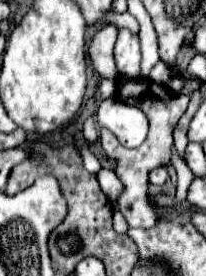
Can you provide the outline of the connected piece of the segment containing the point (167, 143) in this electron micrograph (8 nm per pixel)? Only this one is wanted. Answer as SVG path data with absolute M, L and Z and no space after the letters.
M127 75L117 77L117 93L115 93L115 97L121 103L141 107L145 111L145 115L149 117L149 135L147 135L145 143L141 147L135 147L135 149L123 147L113 133L109 133L107 129L101 129L101 145L103 145L105 153L107 153L107 157L115 159L115 175L123 183L123 191L121 191L121 195L117 199L117 207L125 215L129 227L149 229L149 227L153 227L153 223L157 223L159 217L157 217L157 213L155 213L155 209L151 205L151 199L149 199L147 173L153 167L169 165L171 149L173 149L173 129L175 129L177 121L183 117L183 113L187 111L189 97L187 95L175 95L167 87L157 85L151 79L133 79L133 77L127 77Z

